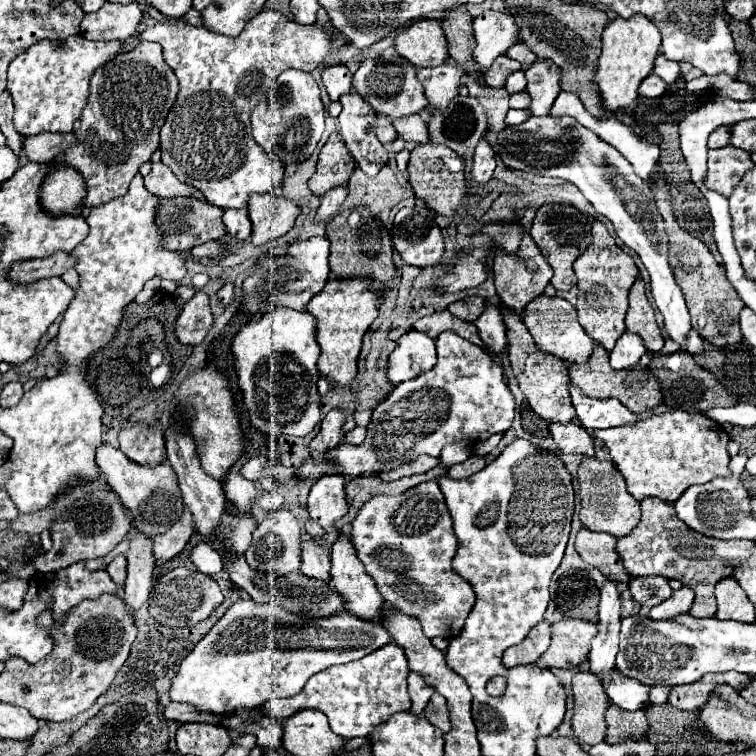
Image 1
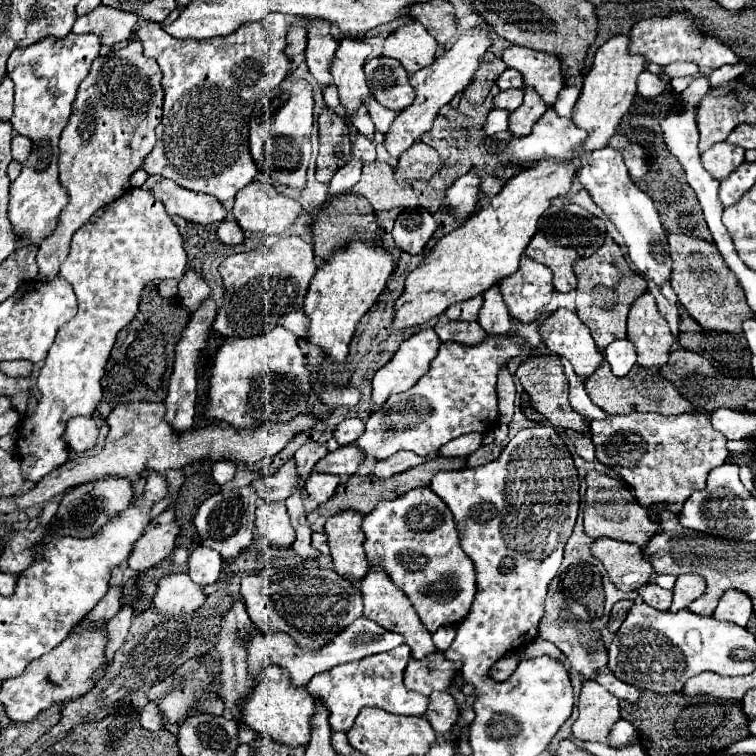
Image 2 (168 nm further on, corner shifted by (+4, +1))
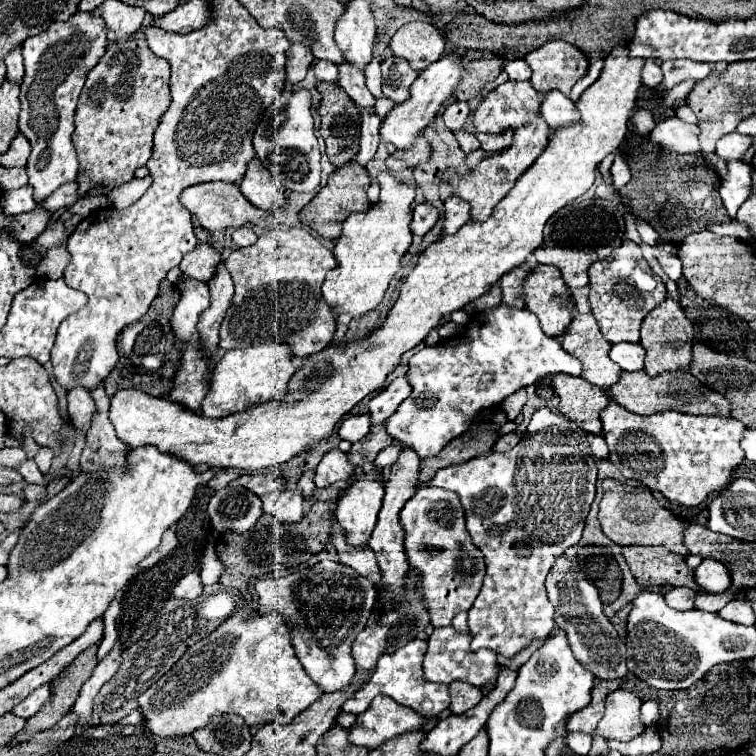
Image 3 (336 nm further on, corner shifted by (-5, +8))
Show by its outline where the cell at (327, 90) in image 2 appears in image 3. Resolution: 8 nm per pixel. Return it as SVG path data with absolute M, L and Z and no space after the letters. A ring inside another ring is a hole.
M315 59L313 69L315 69L315 77L319 81L327 81L327 83L337 83L339 81L339 67L335 63L325 63L325 61Z

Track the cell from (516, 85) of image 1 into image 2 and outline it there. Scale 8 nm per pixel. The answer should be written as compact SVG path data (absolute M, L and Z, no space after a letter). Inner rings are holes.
M506 68L506 70L498 76L496 84L498 84L500 90L508 90L508 88L524 88L522 78L520 78L520 72L518 72L518 70L512 70L512 68Z

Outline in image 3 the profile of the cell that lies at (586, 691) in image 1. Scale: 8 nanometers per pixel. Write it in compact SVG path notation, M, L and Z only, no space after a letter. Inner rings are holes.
M625 689L609 693L605 699L605 715L599 721L595 733L599 733L605 739L617 739L617 741L631 741L639 737L643 733L639 707L641 701Z

